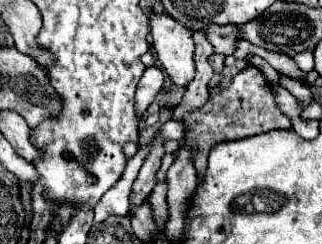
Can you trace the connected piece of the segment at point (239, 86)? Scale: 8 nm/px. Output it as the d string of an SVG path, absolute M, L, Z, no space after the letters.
M253 66L239 72L227 88L221 88L221 86L209 88L209 100L201 108L189 112L185 116L185 122L187 126L191 126L191 130L187 132L187 140L195 140L199 148L195 156L195 168L199 172L197 174L199 178L205 172L207 154L213 144L225 142L225 140L241 140L241 138L249 138L249 136L263 134L269 130L291 128L291 120L279 112L271 94L271 86L267 84L265 76Z

